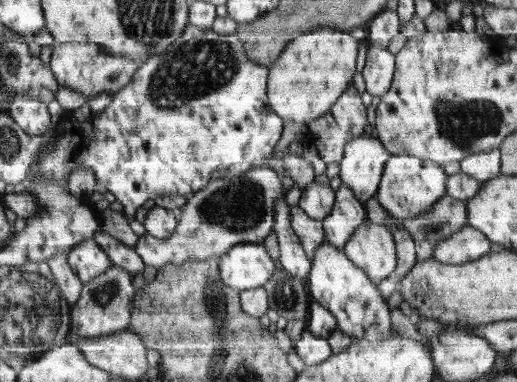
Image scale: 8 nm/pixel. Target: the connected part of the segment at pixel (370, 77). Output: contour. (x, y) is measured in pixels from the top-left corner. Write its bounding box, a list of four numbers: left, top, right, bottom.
[361,30,397,98]

